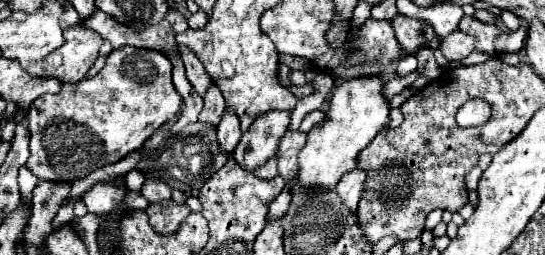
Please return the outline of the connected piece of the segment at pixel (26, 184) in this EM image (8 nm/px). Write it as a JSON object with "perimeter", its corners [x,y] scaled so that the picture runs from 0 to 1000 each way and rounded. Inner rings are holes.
{"perimeter":[[[42,655],[35,671],[35,741],[39,741],[39,773],[57,773],[61,733],[68,725],[68,694],[61,694],[61,678],[53,678],[50,655]]]}

